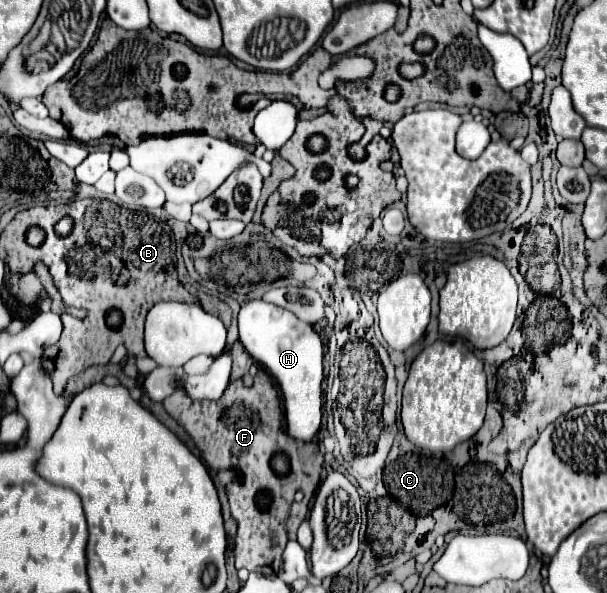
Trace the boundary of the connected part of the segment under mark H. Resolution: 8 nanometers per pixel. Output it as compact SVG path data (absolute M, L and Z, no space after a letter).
M249 300L239 310L239 340L255 362L263 364L279 382L289 436L311 442L321 426L321 382L323 342L313 326L301 322L293 312L263 300Z

